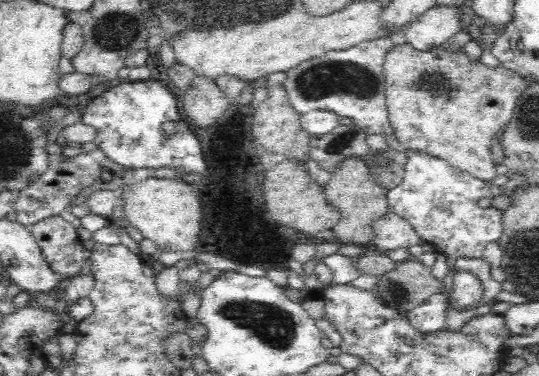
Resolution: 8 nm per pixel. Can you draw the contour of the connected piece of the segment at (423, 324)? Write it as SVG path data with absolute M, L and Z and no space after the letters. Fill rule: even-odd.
M445 292L429 296L427 300L407 313L406 321L410 327L423 334L434 334L445 328L448 299Z

